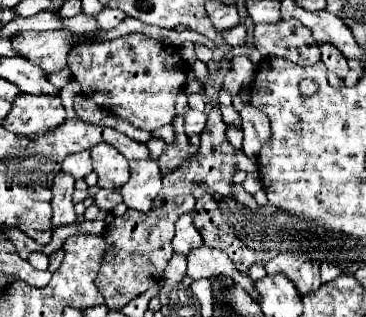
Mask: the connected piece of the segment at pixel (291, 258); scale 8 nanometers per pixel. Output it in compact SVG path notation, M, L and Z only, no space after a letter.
M307 253L277 255L265 265L265 269L267 269L267 275L277 275L277 273L287 275L295 283L299 295L307 295L321 287L319 263L311 261Z

